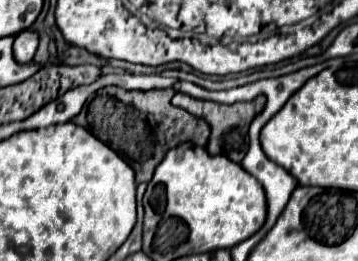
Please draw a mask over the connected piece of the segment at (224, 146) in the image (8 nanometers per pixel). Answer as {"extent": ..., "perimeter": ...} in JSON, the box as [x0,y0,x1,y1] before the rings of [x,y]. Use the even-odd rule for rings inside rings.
{"extent":[173,92,265,162],"perimeter":[[[177,92],[173,96],[173,106],[183,108],[183,110],[191,112],[193,116],[199,116],[199,118],[209,122],[209,126],[211,126],[211,136],[209,136],[209,142],[207,142],[207,152],[209,154],[223,154],[223,156],[227,156],[233,162],[241,162],[245,152],[247,152],[247,148],[249,148],[249,136],[247,136],[249,124],[263,110],[265,96],[261,94],[261,96],[257,96],[251,102],[217,104],[217,102],[209,102],[209,100],[193,100],[191,96],[185,96],[185,94]]]}

